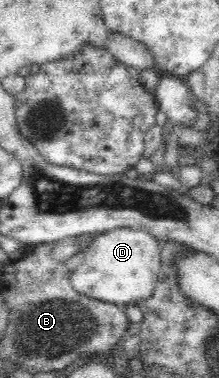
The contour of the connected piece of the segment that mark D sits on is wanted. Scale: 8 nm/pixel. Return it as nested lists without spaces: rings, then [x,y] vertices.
[[[115,228],[90,236],[82,249],[83,263],[72,270],[73,288],[83,296],[117,306],[135,304],[153,294],[161,270],[161,242],[143,229]]]

